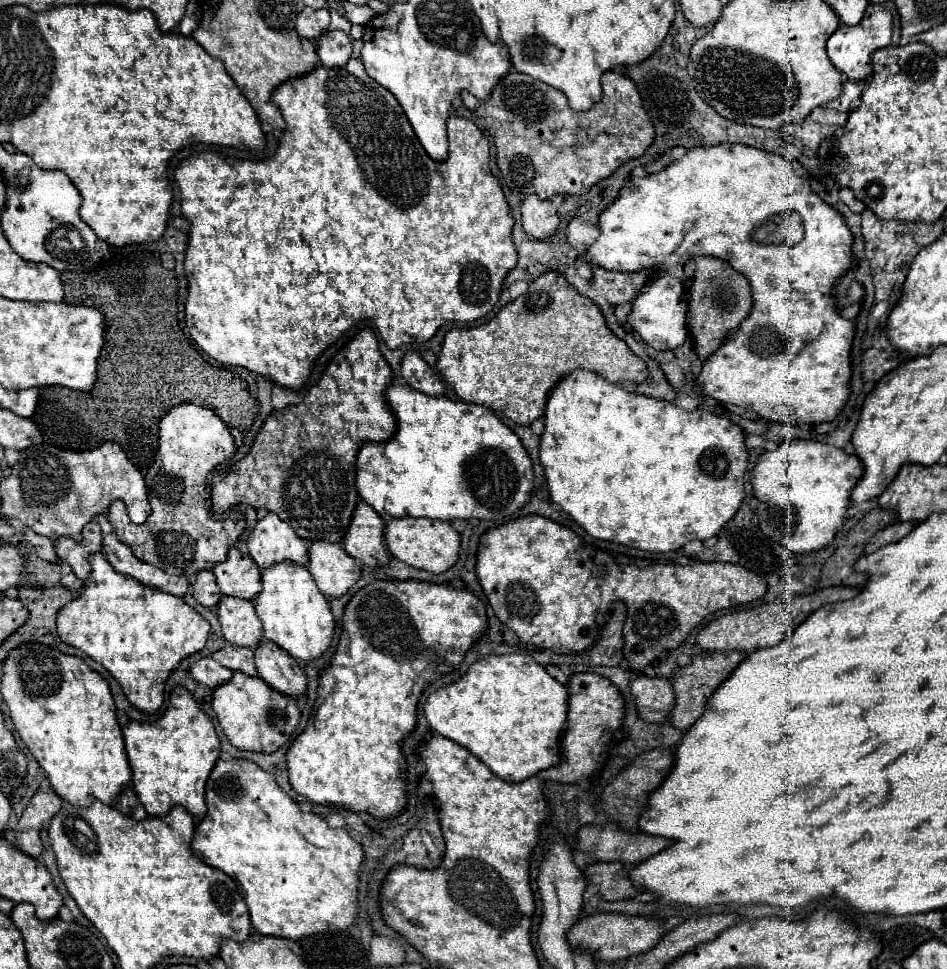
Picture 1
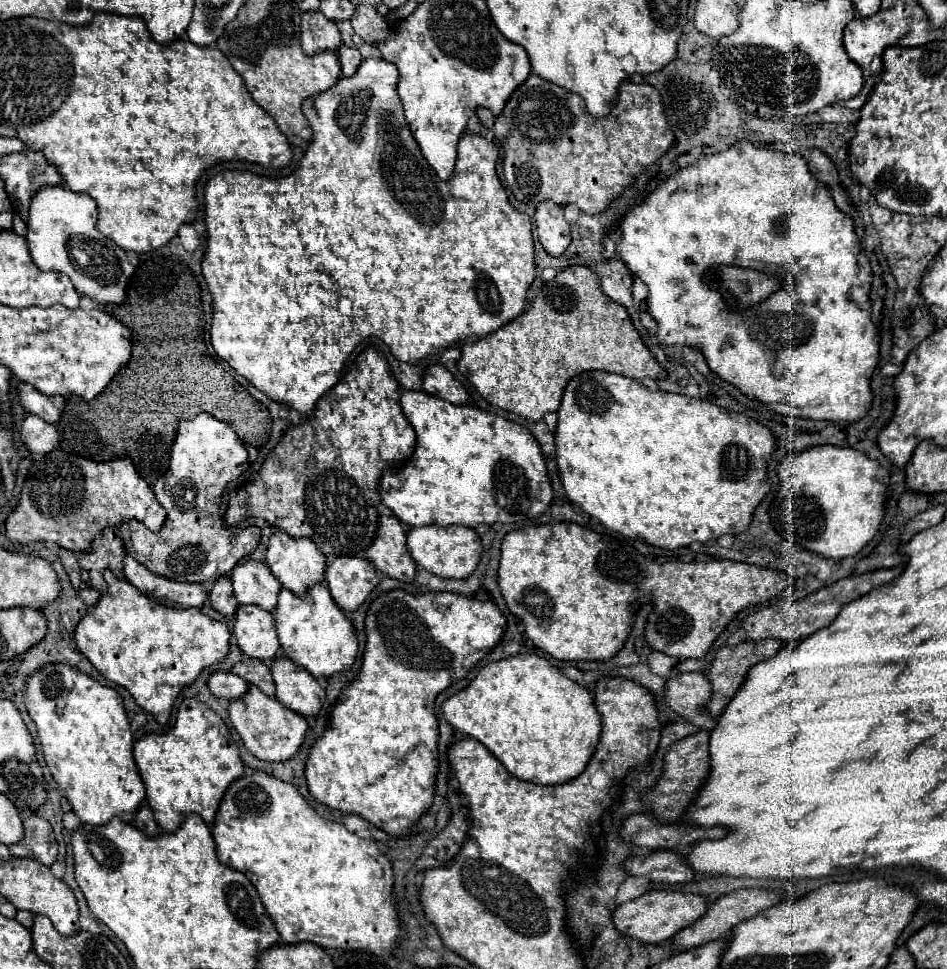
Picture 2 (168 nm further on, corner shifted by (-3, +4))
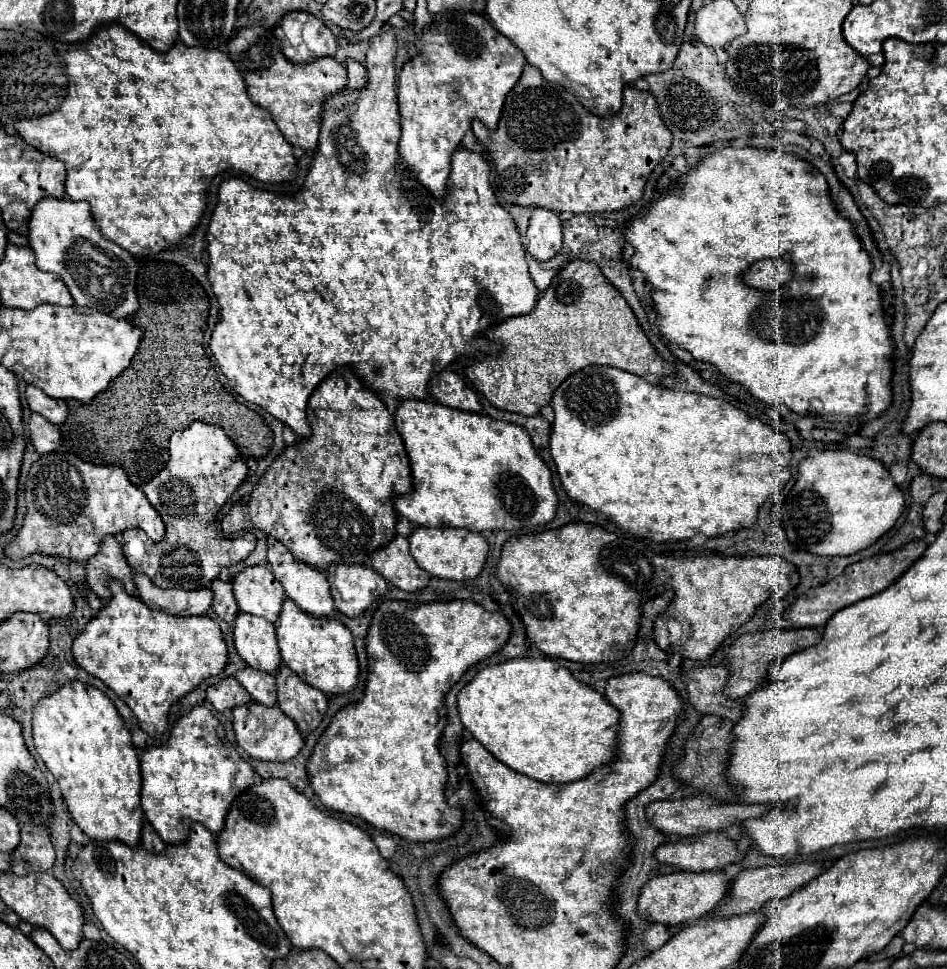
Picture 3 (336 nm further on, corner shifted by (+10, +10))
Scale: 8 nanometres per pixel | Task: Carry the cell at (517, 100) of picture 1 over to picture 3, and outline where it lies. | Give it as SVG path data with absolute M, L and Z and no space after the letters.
M531 65L523 67L521 79L509 91L499 127L489 131L481 121L473 121L471 129L493 161L493 187L505 203L545 207L555 213L569 211L575 215L623 211L625 207L641 201L649 175L671 147L671 133L661 121L657 101L649 91L637 91L631 85L625 87L621 113L609 119L601 119L581 107L575 95L565 87L545 81L541 71Z

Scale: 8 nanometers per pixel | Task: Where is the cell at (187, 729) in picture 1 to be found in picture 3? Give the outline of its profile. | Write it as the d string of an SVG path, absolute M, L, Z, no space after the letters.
M193 707L185 717L181 717L175 723L171 737L165 745L143 751L141 775L143 775L141 807L145 811L147 821L153 823L155 831L167 845L185 843L189 839L189 829L193 823L201 823L211 833L219 833L225 825L225 813L229 813L229 805L233 805L237 793L243 793L249 785L255 783L255 769L227 741L223 725L207 707Z

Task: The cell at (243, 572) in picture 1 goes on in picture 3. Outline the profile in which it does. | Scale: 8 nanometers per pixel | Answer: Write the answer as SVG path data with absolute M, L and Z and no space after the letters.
M247 567L243 573L239 573L233 579L233 593L235 593L235 599L243 613L261 615L271 623L277 621L277 617L281 613L281 601L285 601L285 597L287 597L283 591L283 585L273 577L273 573L267 567Z

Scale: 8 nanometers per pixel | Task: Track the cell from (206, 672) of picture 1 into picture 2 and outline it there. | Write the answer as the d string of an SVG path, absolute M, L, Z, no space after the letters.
M214 671L208 677L208 689L216 695L216 697L224 697L224 699L238 699L240 695L246 693L248 683L234 675L232 671Z

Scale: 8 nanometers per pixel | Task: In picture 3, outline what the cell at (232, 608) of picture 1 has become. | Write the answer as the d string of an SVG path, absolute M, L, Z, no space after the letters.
M239 613L235 619L235 647L243 661L259 671L275 673L281 667L281 653L277 649L277 633L275 625L249 615Z

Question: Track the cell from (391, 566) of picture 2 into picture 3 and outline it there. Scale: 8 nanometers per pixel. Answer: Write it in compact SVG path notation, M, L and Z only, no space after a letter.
M397 535L383 549L375 551L371 555L371 565L391 585L409 593L423 591L431 581L431 575L421 571L413 561L413 555L409 553L409 541L401 535Z

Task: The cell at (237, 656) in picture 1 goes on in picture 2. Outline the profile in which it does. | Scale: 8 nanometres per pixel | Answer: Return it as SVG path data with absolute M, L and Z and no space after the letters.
M242 659L232 667L232 673L240 675L248 683L262 689L266 695L274 695L274 681L270 675L268 665L262 659Z

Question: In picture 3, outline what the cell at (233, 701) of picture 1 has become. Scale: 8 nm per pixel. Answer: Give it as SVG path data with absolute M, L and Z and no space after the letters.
M259 703L235 707L233 709L233 729L235 729L235 735L237 735L237 743L251 757L261 759L261 761L285 763L285 761L297 757L299 751L305 745L303 735L299 733L297 725L289 717L285 717L285 713L281 713L279 707L265 707L265 705L259 705Z

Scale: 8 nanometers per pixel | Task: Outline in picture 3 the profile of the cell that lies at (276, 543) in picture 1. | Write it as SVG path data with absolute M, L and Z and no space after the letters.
M271 541L267 557L269 557L269 569L271 569L271 573L283 585L283 589L285 589L285 593L287 593L287 597L291 601L295 601L309 615L315 615L315 617L321 617L321 619L335 617L337 611L335 611L335 605L333 605L331 587L327 585L327 575L323 571L313 569L311 565L297 561L293 557L293 553L285 545L281 545L279 541Z

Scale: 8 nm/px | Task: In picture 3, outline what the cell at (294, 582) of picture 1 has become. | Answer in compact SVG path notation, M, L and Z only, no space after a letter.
M285 599L277 621L277 641L283 663L307 685L331 697L351 693L357 687L359 661L353 645L353 635L341 621L307 615L291 599Z

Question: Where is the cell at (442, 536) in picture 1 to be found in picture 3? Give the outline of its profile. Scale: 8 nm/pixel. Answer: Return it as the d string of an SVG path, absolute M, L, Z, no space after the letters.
M417 527L409 537L411 555L415 557L417 565L439 579L463 581L463 579L477 579L483 571L489 545L481 533L469 529L453 529L453 527Z

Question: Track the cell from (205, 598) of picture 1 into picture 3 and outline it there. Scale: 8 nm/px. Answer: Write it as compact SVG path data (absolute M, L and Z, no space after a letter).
M217 579L217 581L211 583L211 591L215 593L215 601L213 601L215 613L217 613L223 621L233 623L235 617L237 617L237 613L239 613L239 605L237 605L237 601L235 601L235 597L233 597L233 587L231 587L231 583Z

